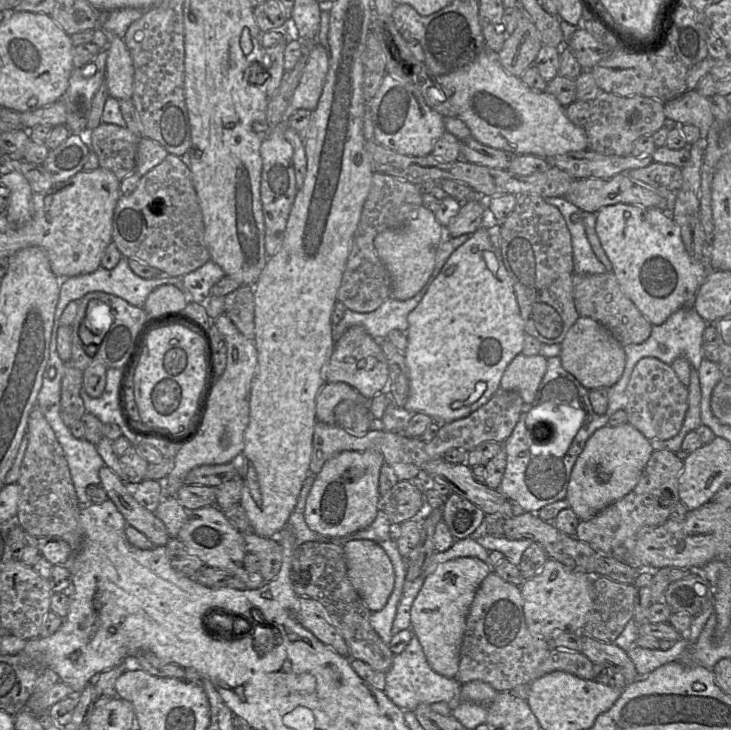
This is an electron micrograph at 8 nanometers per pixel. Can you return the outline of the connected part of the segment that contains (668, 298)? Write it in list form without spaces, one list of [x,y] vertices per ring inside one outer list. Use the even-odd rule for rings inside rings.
[[[617,203],[604,206],[597,211],[595,231],[600,240],[601,246],[605,254],[607,255],[608,259],[612,264],[613,273],[617,278],[621,290],[634,303],[637,309],[645,316],[645,318],[652,325],[661,325],[669,318],[671,314],[678,311],[682,307],[693,306],[693,298],[697,293],[699,286],[702,284],[709,271],[715,271],[715,270],[709,270],[709,259],[707,257],[707,249],[705,260],[698,261],[693,259],[689,255],[681,238],[680,228],[674,222],[669,212],[662,211],[660,208],[653,206],[645,207],[638,205],[630,205],[624,203]]]

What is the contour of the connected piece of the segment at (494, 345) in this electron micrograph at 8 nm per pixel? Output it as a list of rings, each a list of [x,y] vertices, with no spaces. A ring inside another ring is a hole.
[[[480,227],[465,243],[452,252],[419,304],[408,315],[407,346],[403,354],[408,369],[409,394],[404,409],[413,414],[427,414],[439,424],[467,417],[486,404],[496,391],[501,389],[500,381],[506,367],[518,354],[522,353],[525,334],[524,321],[514,293],[513,281],[503,263],[500,249],[491,244],[487,229]]]

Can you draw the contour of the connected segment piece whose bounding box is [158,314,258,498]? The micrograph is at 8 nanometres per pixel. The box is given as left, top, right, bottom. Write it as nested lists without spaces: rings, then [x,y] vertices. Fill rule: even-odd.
[[[225,314],[218,316],[214,321],[227,346],[226,369],[219,376],[210,396],[198,435],[180,447],[173,458],[173,469],[164,480],[158,480],[163,481],[163,498],[174,497],[193,468],[236,461],[245,447],[245,431],[250,420],[251,383],[258,366],[258,352],[254,339],[246,338]]]

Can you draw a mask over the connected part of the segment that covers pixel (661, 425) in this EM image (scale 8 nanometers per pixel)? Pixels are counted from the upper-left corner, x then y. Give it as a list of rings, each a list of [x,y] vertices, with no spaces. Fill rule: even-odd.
[[[654,357],[640,359],[632,370],[625,395],[627,422],[648,440],[667,440],[679,433],[688,408],[688,386],[681,383],[671,365]]]

